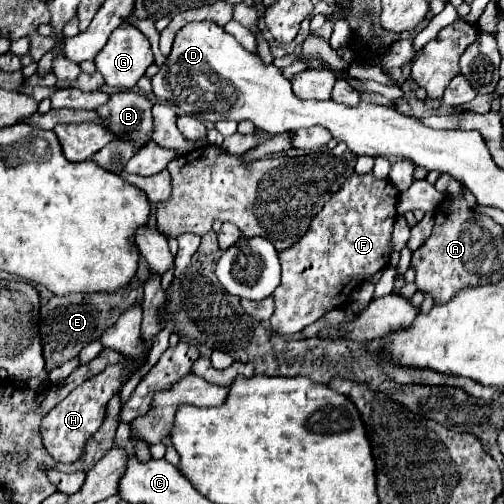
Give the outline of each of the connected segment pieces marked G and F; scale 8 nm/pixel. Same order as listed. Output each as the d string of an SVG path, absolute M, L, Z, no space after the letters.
M129 25L117 27L95 59L105 85L119 89L133 89L151 63L153 53L147 37Z
M351 175L347 183L337 191L329 203L315 215L309 231L303 235L301 243L295 243L293 247L285 249L285 253L279 253L281 261L281 283L273 291L275 299L275 315L271 317L271 327L277 333L289 335L299 333L305 325L315 323L323 313L341 307L349 301L349 295L361 281L365 281L379 269L383 269L389 263L391 255L391 231L393 223L397 219L397 199L399 191L389 183L389 179L375 179L369 175Z

